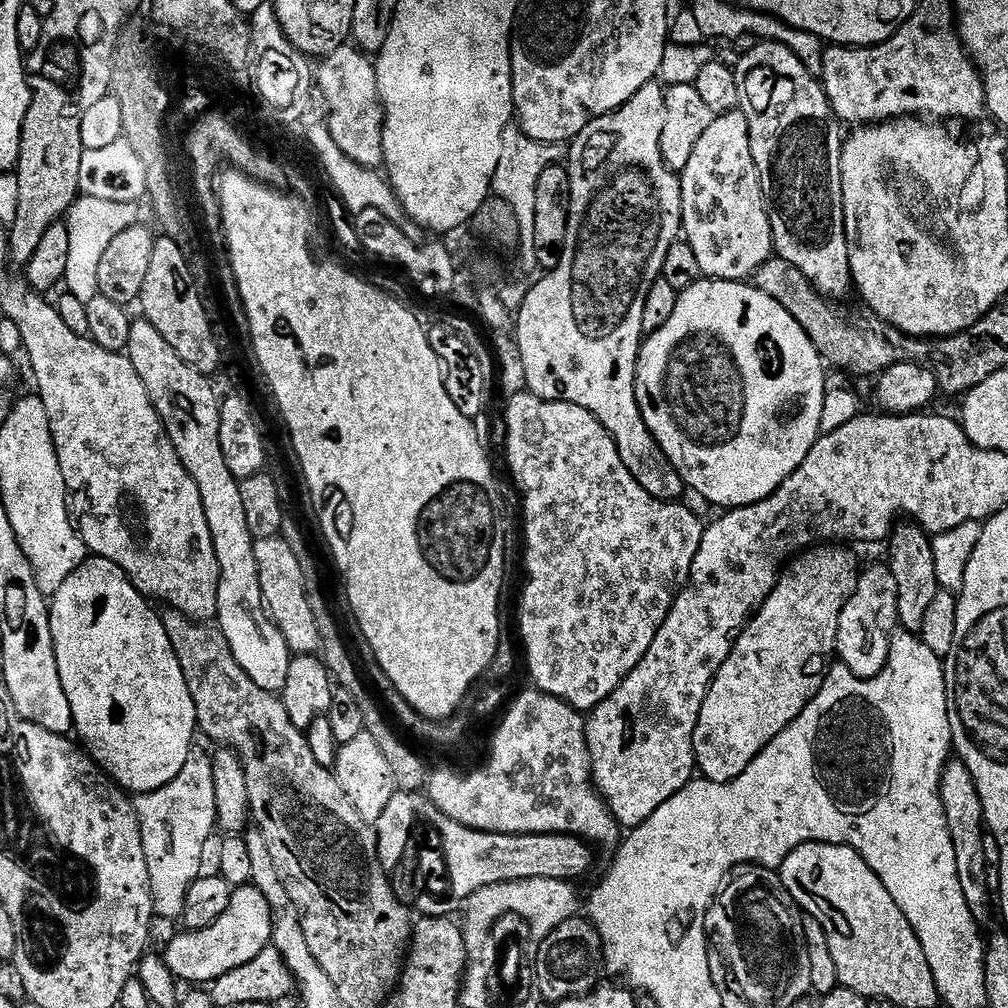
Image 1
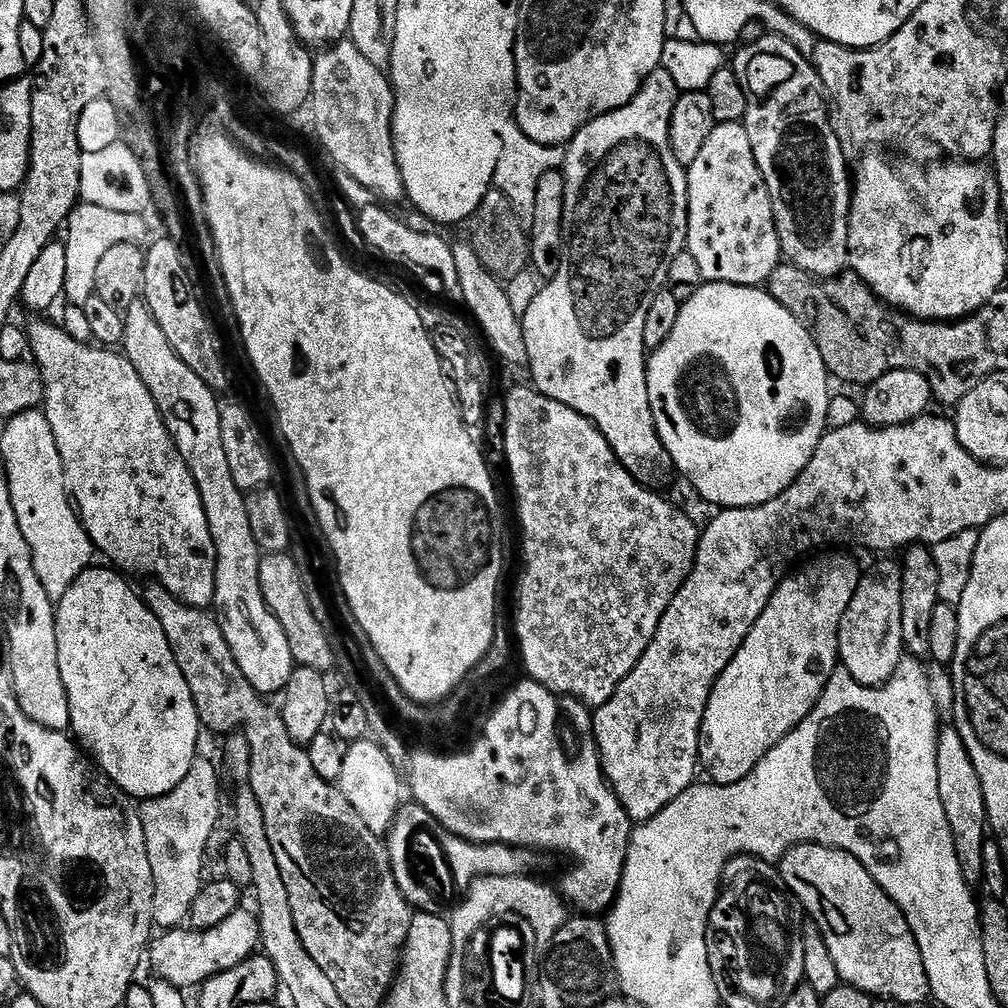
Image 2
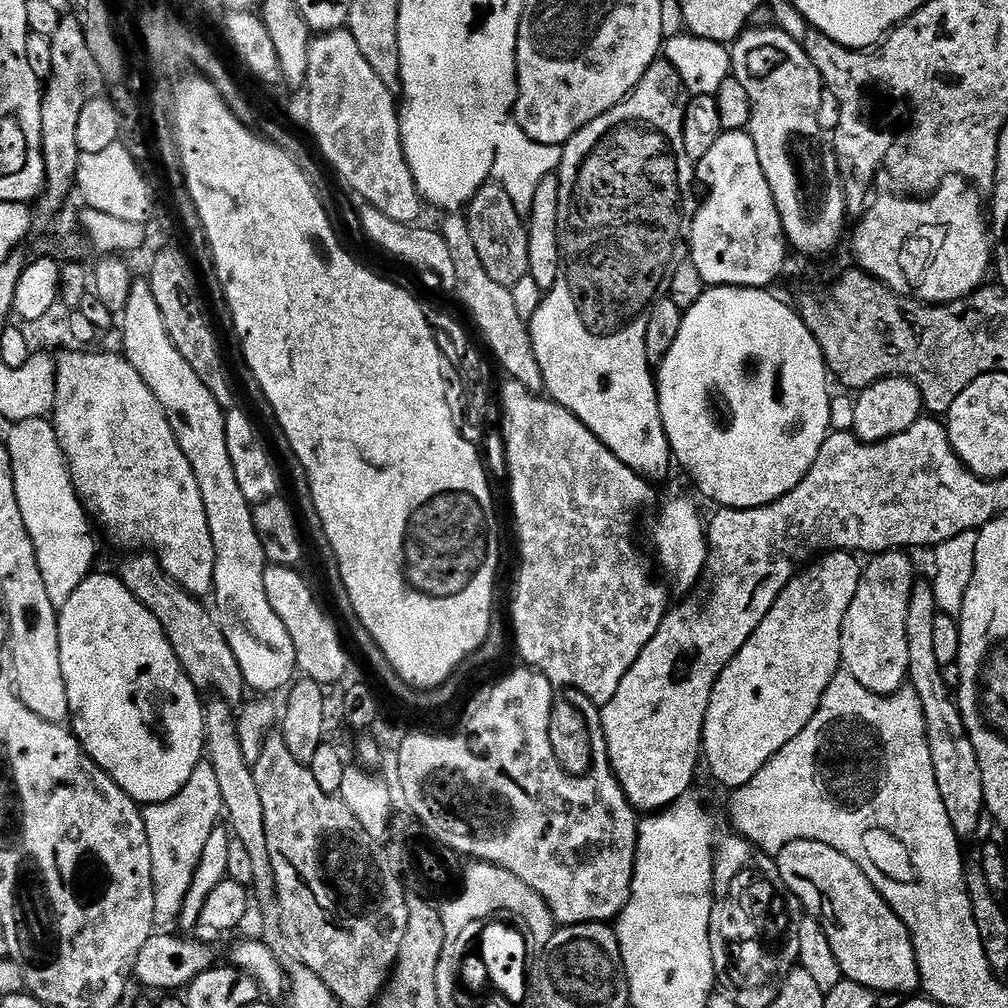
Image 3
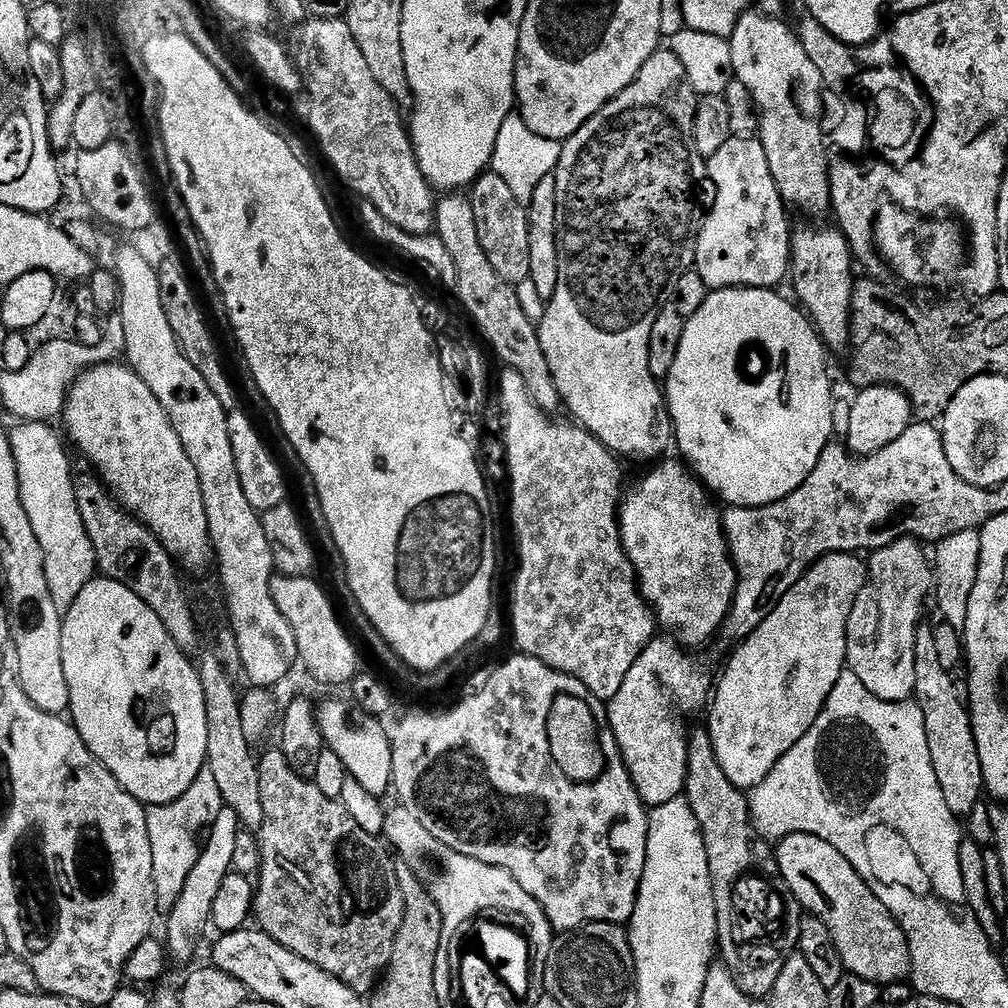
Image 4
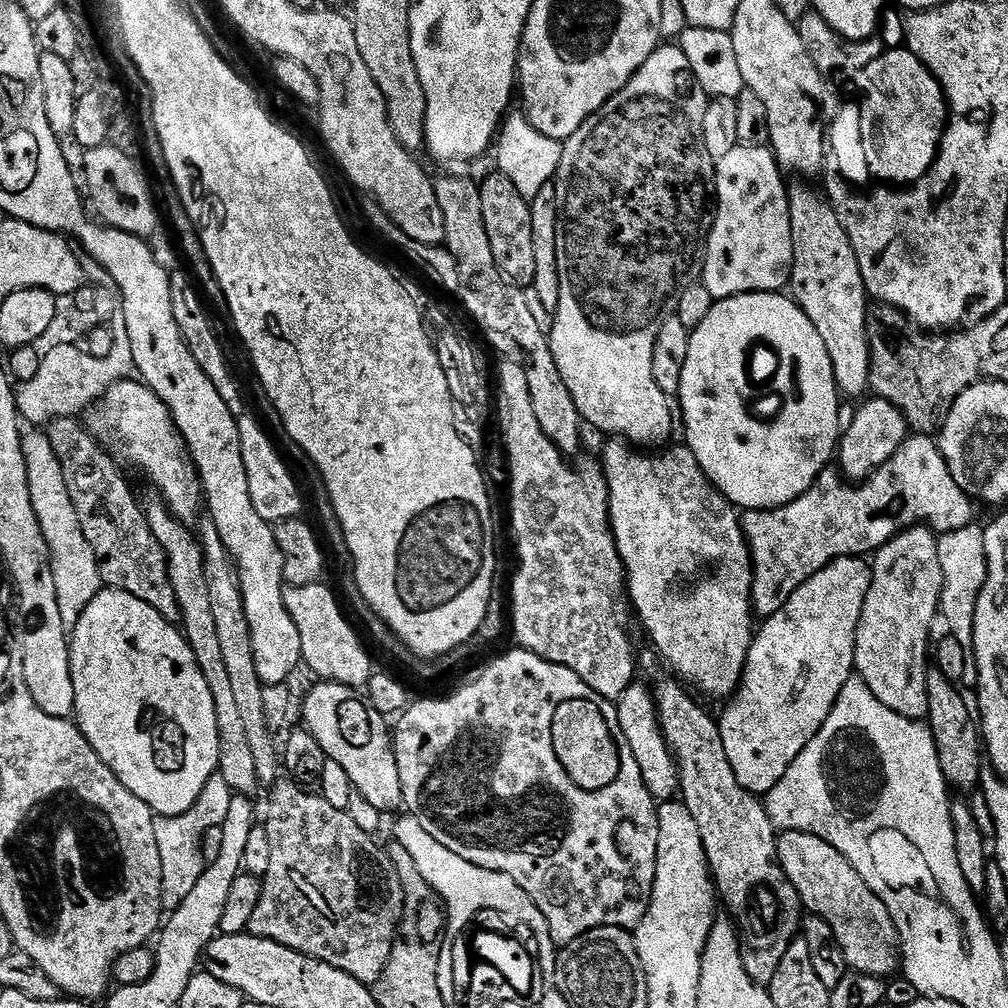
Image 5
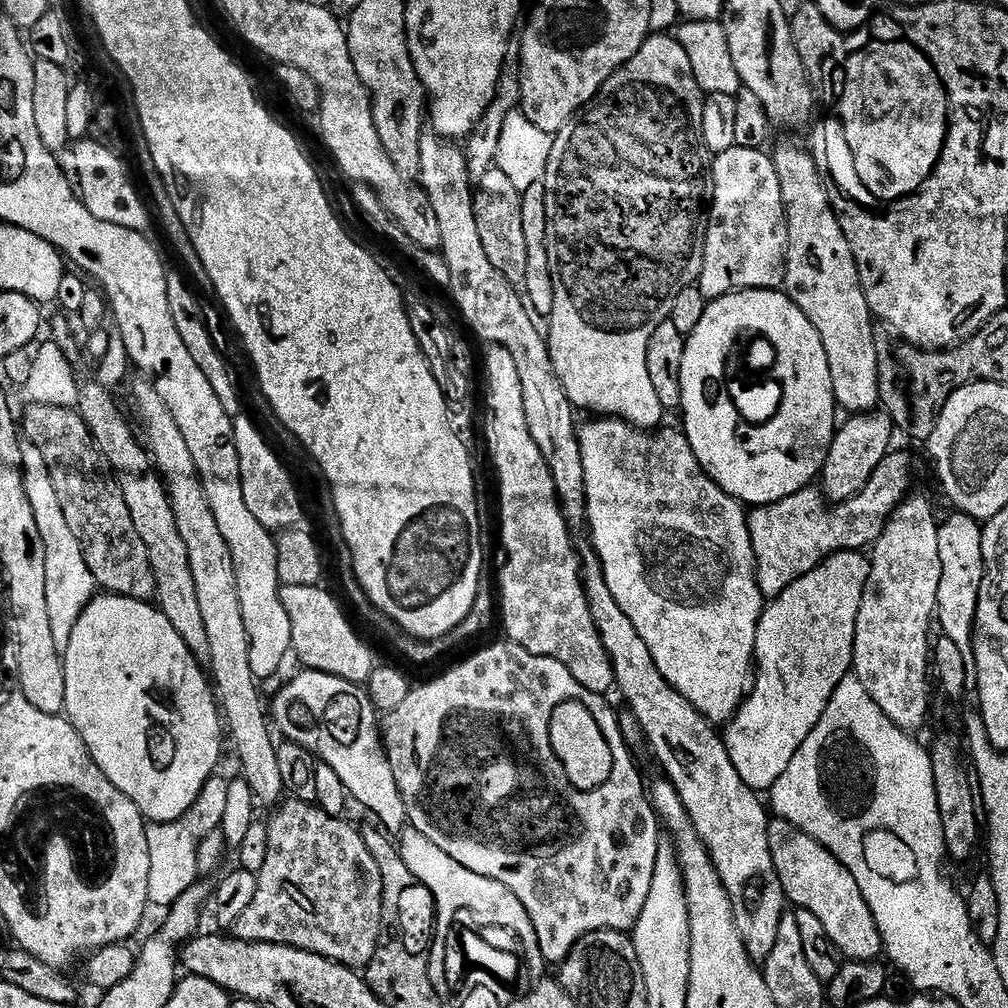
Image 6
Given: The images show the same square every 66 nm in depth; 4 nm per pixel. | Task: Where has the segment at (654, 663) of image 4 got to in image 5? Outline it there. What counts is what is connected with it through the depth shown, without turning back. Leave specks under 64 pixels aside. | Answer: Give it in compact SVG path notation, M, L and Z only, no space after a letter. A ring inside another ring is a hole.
M633 682L620 695L619 700L615 701L614 708L616 708L615 727L620 727L620 732L624 735L629 750L632 751L631 763L641 771L648 793L652 796L653 801L671 801L677 795L680 787L680 774L676 771L676 762L672 759L672 752L668 749L664 735L660 732L653 693L649 689L647 692L640 682Z

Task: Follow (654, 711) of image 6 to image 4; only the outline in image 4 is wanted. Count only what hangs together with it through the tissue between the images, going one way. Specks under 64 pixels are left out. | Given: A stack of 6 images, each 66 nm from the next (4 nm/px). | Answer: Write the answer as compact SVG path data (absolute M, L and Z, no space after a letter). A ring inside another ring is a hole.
M693 731L688 738L688 777L684 783L683 795L688 801L690 810L698 818L700 833L706 846L706 862L710 866L710 882L712 883L712 902L716 906L716 939L718 956L723 967L728 969L734 982L742 991L753 998L771 997L774 986L778 982L778 974L782 974L782 966L786 958L797 951L800 942L800 922L802 909L794 898L790 886L780 876L780 868L776 864L776 853L773 845L756 833L752 825L752 815L748 809L747 795L735 788L722 774L722 766L718 766L718 758L712 749L712 739L707 731Z

